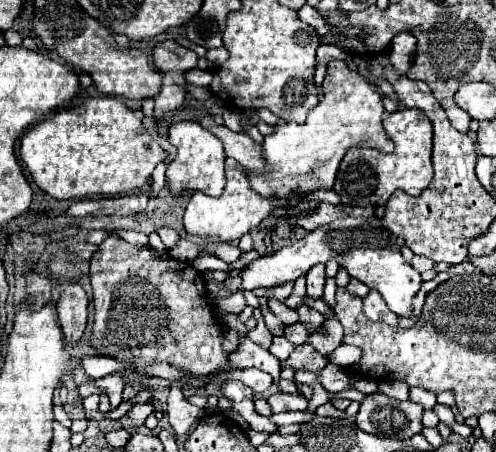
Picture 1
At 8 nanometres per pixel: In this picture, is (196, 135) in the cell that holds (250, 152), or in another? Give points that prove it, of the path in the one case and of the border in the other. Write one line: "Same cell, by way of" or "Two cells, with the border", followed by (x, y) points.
Two cells, with the border (198, 122), (203, 128), (209, 130), (211, 134), (214, 134), (221, 140), (228, 160)

